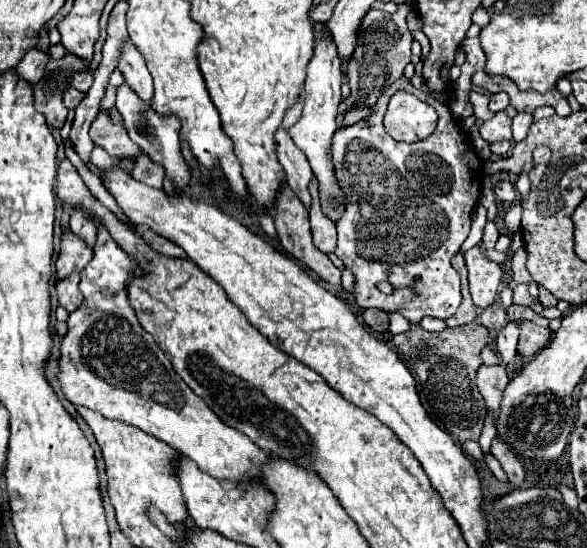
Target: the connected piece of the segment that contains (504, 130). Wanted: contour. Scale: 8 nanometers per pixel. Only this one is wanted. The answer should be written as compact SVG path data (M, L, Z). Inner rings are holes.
M496 112L494 118L480 124L480 136L492 144L498 140L512 140L512 120L506 116L506 112Z

